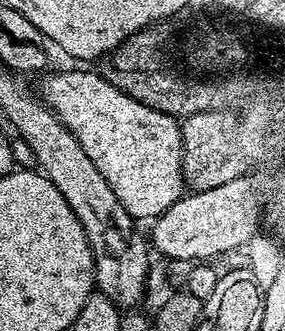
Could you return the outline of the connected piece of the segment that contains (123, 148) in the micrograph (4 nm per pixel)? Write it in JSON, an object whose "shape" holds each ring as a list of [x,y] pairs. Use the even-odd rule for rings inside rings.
{"shape":[[[98,71],[96,72],[56,72],[53,76],[45,75],[44,81],[38,89],[39,95],[45,104],[51,108],[52,113],[66,126],[66,130],[70,130],[70,134],[74,134],[74,138],[78,138],[78,146],[82,146],[82,150],[86,150],[86,154],[90,158],[90,162],[94,162],[94,166],[98,166],[98,174],[102,174],[102,178],[106,178],[106,182],[110,182],[110,190],[114,190],[114,194],[118,194],[118,202],[122,202],[122,206],[137,221],[151,221],[153,218],[161,216],[166,210],[170,210],[170,206],[174,206],[174,202],[178,202],[180,197],[185,195],[186,185],[184,183],[184,142],[180,133],[181,121],[175,116],[164,114],[150,106],[144,105],[140,101],[127,96],[122,90],[118,90],[110,81],[106,80]]]}

